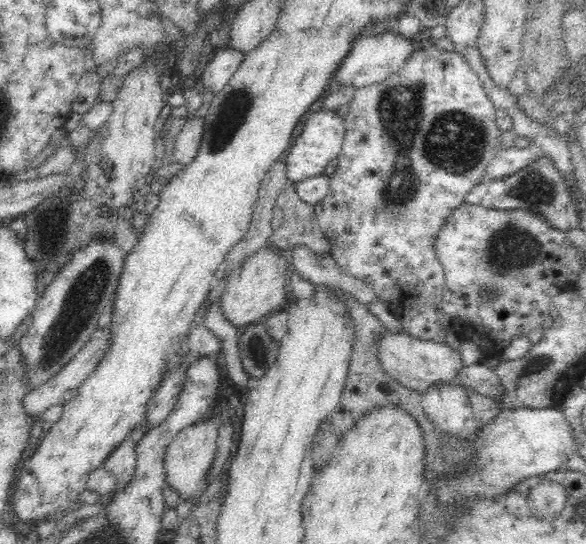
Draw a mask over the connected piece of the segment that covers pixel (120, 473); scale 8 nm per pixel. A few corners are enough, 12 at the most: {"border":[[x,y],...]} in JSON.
{"border":[[125,439],[102,464],[117,486],[129,486],[137,466],[135,445]]}

